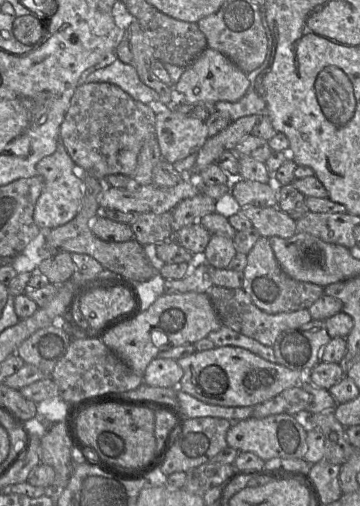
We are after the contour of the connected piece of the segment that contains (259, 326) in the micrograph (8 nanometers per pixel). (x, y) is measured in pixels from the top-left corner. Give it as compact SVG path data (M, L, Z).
M213 285L206 293L223 325L249 338L255 339L265 346L272 347L281 333L297 328L312 320L308 309L268 314L259 309L242 288L226 288Z

